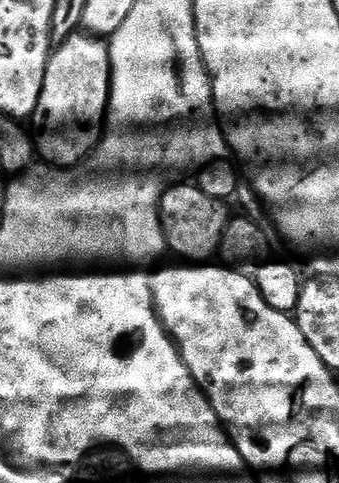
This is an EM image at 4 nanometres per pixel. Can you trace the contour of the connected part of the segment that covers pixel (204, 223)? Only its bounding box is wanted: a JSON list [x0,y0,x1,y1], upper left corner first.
[159,183,228,262]

